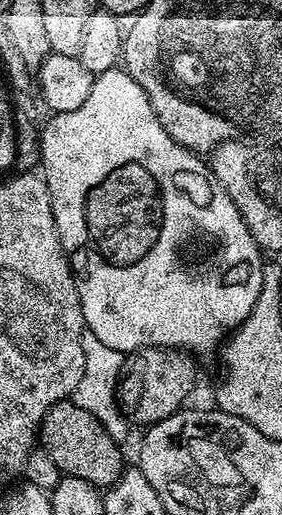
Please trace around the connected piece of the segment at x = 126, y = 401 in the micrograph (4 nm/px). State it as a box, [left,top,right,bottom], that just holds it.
[115,347,195,429]

